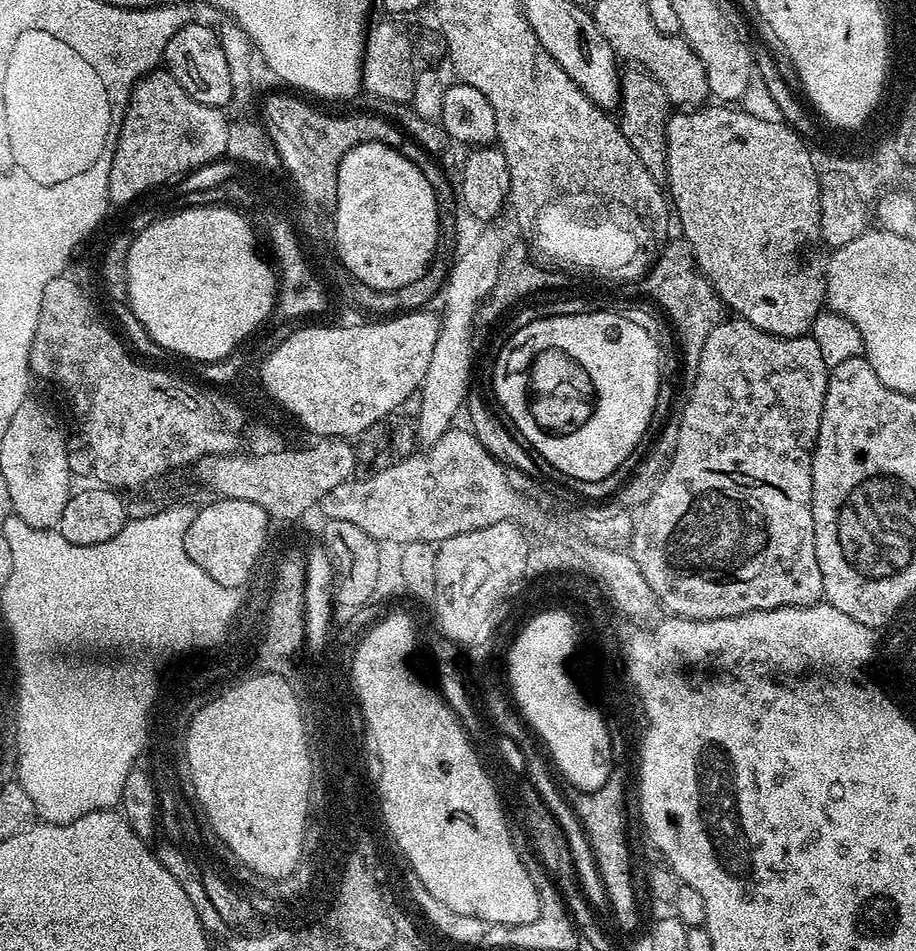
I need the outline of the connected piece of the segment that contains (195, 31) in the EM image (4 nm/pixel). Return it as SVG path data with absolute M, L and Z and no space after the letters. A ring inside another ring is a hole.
M189 22L183 24L166 42L166 50L162 61L163 67L194 98L194 102L202 102L211 108L223 109L231 102L230 63L226 62L222 42L217 36L215 27L207 28L204 24Z

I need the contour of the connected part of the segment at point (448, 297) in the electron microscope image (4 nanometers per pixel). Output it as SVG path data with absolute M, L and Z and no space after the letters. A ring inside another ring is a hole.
M468 249L457 253L449 269L448 279L442 290L444 306L440 309L440 330L435 339L430 366L427 367L420 387L420 410L415 419L417 443L424 448L432 446L453 425L456 412L465 405L471 389L472 374L472 326L476 324L476 311L492 292L496 280L482 280L476 266L474 254Z

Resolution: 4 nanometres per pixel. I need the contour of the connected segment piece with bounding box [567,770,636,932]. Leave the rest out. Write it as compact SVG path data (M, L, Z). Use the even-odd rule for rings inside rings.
M612 771L610 778L593 792L573 791L567 797L573 814L584 828L590 850L593 851L597 872L608 896L610 916L624 932L636 928L636 888L632 885L632 856L628 853L628 832L624 829L624 780L619 771Z

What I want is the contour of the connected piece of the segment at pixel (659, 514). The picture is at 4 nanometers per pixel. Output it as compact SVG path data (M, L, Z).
M739 318L725 319L716 329L710 333L710 338L702 346L702 358L698 358L697 376L694 378L692 388L687 389L688 401L684 404L684 412L679 413L680 429L678 430L678 442L672 455L672 461L668 463L668 469L664 471L662 482L658 482L658 490L654 490L654 498L646 502L644 507L639 509L634 523L630 529L631 545L630 555L634 562L638 564L638 570L641 571L643 578L649 583L651 590L656 595L657 601L664 604L667 610L673 616L685 616L687 620L713 620L714 618L734 618L747 612L761 612L762 610L771 610L771 608L805 608L811 604L821 603L824 595L822 586L822 570L818 570L818 554L814 550L814 514L812 513L812 451L818 438L818 430L822 422L822 406L826 402L826 386L828 385L829 367L826 358L822 358L822 350L818 350L818 342L815 336L805 334L802 336L771 336L769 332L758 330L748 320Z

